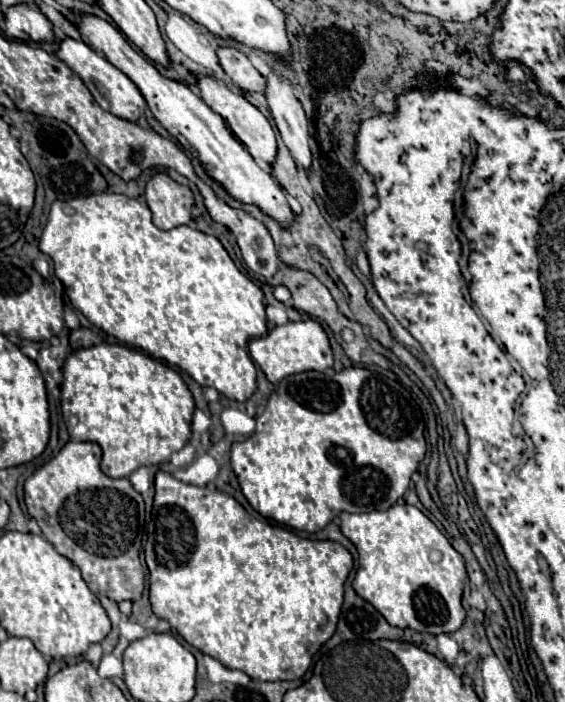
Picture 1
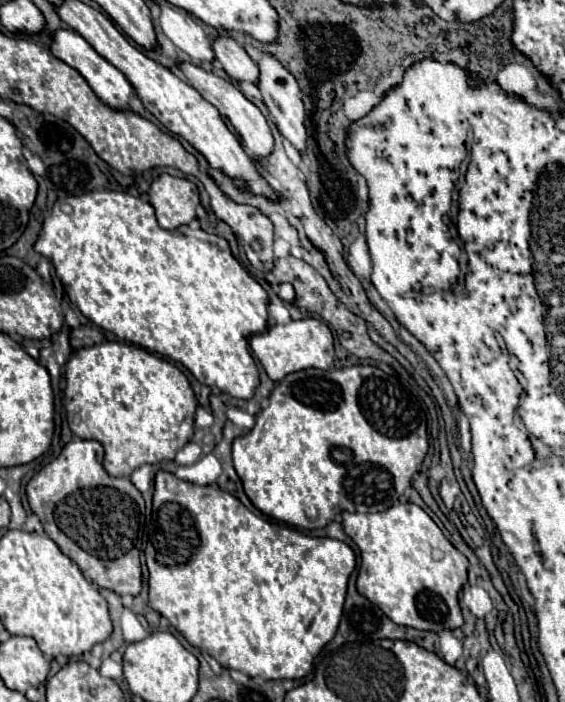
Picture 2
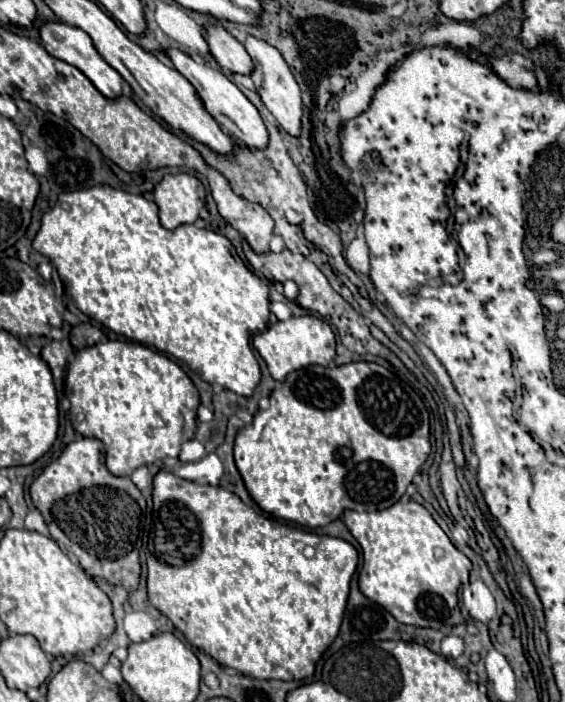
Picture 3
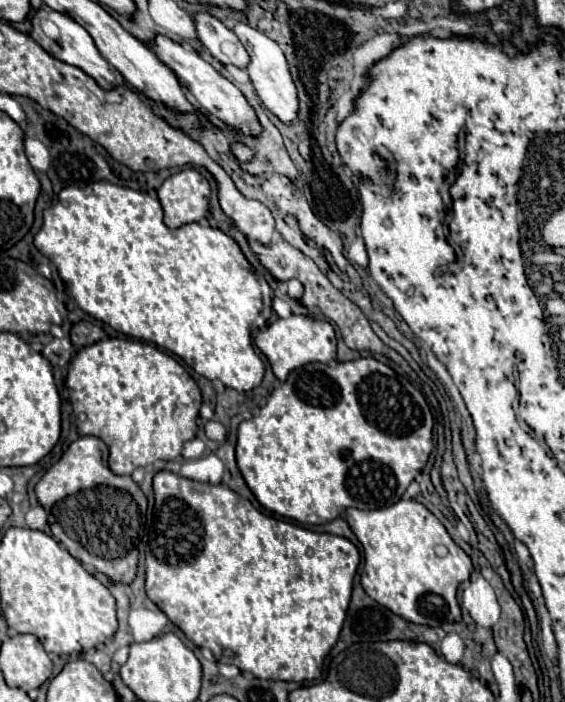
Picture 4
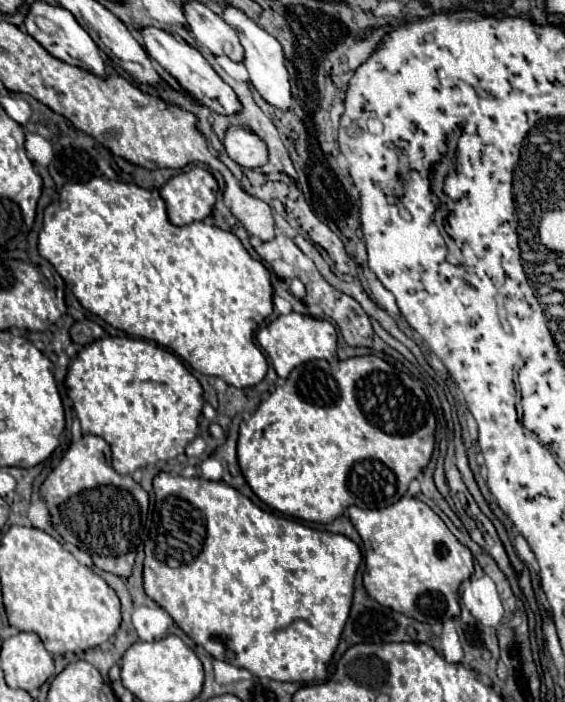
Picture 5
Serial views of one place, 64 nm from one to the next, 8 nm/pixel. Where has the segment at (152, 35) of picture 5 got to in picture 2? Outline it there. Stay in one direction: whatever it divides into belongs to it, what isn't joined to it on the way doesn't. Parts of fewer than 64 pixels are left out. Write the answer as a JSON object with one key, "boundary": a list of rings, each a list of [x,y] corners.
{"boundary":[[[180,62],[178,68],[180,68],[182,74],[186,76],[186,80],[202,94],[202,98],[208,100],[214,108],[218,108],[218,112],[220,112],[224,118],[228,118],[228,120],[232,122],[232,126],[236,128],[236,132],[238,132],[240,138],[242,138],[244,148],[248,150],[248,154],[250,154],[254,160],[258,160],[258,158],[262,158],[262,156],[268,156],[268,154],[272,152],[272,148],[274,148],[274,138],[272,138],[272,132],[270,132],[270,126],[268,126],[266,118],[262,116],[262,112],[260,112],[230,80],[226,80],[226,78],[222,78],[222,76],[210,72],[210,70],[204,70],[202,66],[196,66],[196,64],[192,64],[192,62]]]}

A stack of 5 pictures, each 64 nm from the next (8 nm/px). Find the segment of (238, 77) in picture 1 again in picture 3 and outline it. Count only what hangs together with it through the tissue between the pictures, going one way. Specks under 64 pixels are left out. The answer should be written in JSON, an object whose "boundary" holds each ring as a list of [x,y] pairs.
{"boundary":[[[204,24],[206,42],[210,48],[210,54],[214,60],[222,66],[224,72],[238,72],[238,74],[250,74],[252,72],[252,60],[246,52],[246,48],[222,26],[218,24]]]}

